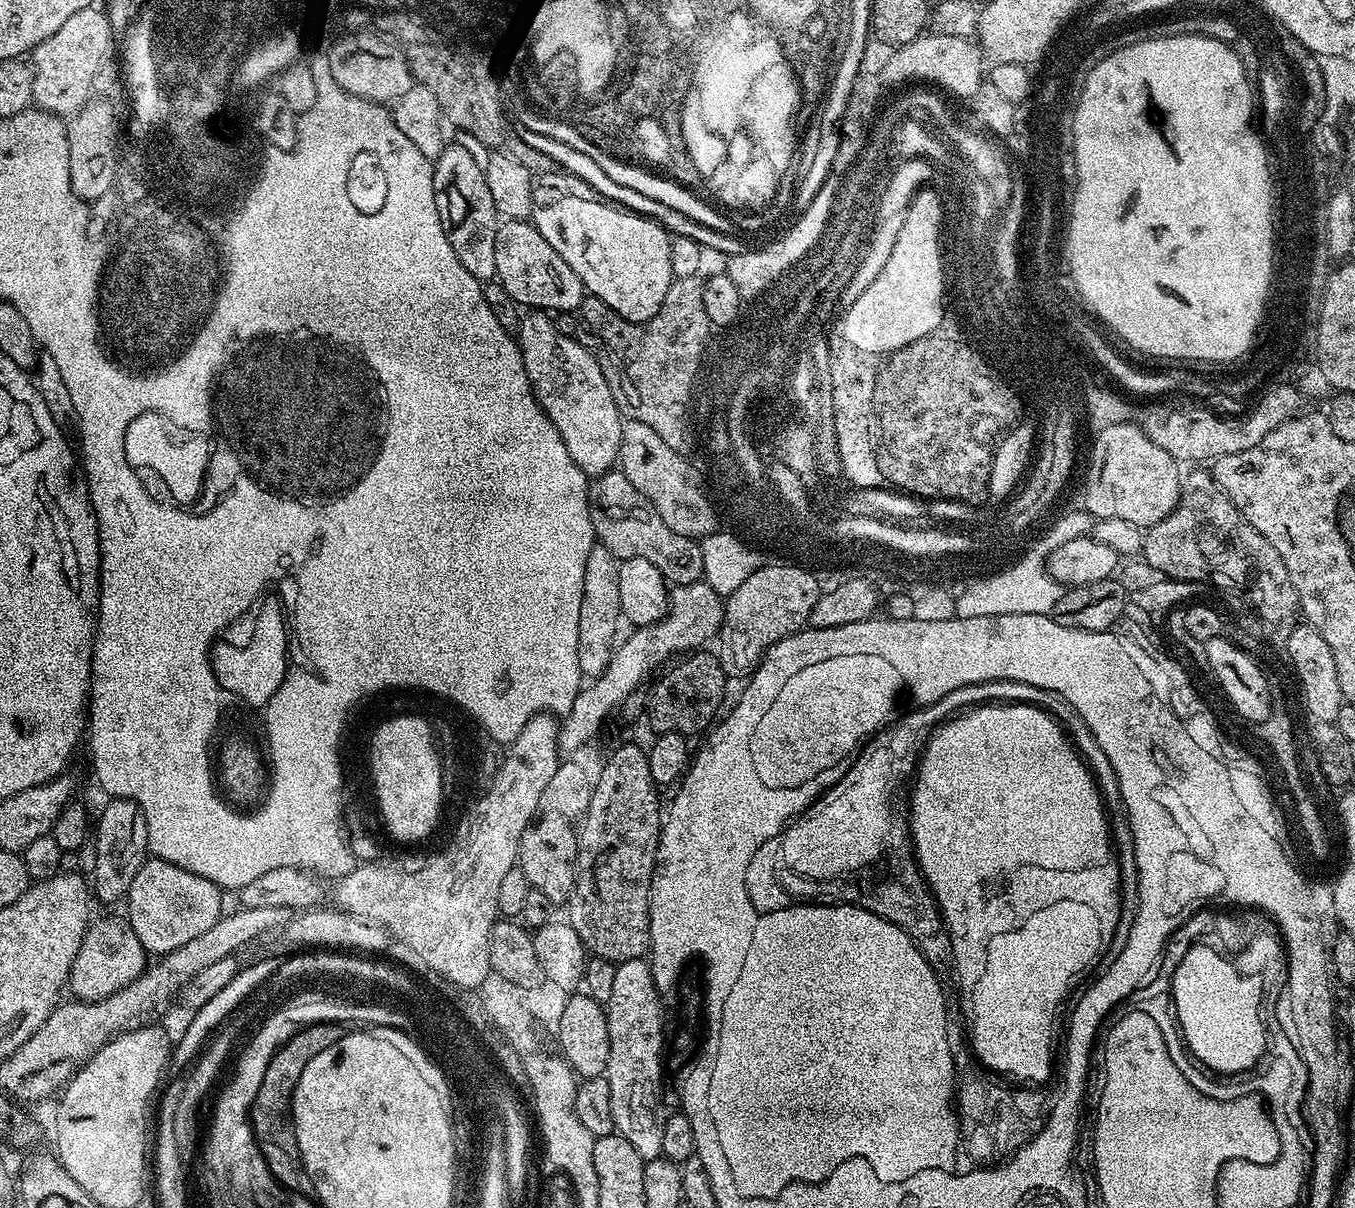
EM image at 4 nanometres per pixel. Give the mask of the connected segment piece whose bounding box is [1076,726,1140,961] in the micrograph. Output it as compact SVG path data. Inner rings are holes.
M1090 726L1080 728L1080 736L1076 736L1076 740L1080 743L1080 748L1084 748L1084 744L1092 744L1092 748L1084 748L1084 752L1088 752L1088 760L1092 760L1088 769L1094 774L1099 774L1100 785L1104 787L1104 796L1108 800L1108 808L1112 812L1114 830L1111 835L1114 837L1114 851L1120 871L1120 917L1118 918L1118 926L1114 930L1114 938L1106 953L1107 959L1113 961L1118 958L1118 954L1122 954L1122 950L1126 950L1126 942L1130 942L1130 930L1134 927L1134 918L1138 918L1140 895L1138 894L1138 866L1134 858L1134 838L1128 825L1128 812L1124 808L1122 790L1118 786L1118 774L1114 774L1114 766L1110 766L1110 758L1106 758L1102 746L1098 746L1094 734L1090 734Z

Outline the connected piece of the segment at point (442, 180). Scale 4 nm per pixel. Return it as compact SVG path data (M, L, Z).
M452 142L445 143L439 156L435 157L432 181L434 202L438 206L440 221L450 246L454 246L454 254L458 254L458 262L466 266L466 270L475 280L491 281L496 275L494 242L498 213L494 198L490 198L490 186L486 186L481 161L478 162L472 157L470 149Z

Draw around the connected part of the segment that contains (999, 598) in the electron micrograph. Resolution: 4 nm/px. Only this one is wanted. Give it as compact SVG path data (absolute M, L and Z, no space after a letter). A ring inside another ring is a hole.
M1040 562L1036 572L1031 570L1021 570L1019 572L1006 572L996 579L983 580L978 582L973 579L964 588L964 593L959 593L956 596L956 616L962 618L986 618L987 616L997 616L998 614L1042 614L1049 615L1055 608L1055 603L1058 602L1062 593L1062 585L1048 573L1047 563Z

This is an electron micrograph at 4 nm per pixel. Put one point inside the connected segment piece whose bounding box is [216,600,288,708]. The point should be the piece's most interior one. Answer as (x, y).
(256, 672)

